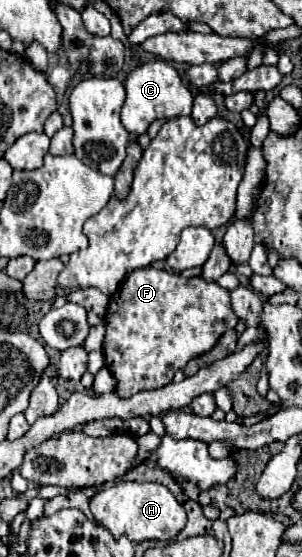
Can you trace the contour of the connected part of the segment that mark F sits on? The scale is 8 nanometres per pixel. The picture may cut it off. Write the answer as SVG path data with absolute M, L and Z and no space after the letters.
M148 266L148 268L140 268L140 270L134 270L134 272L122 282L122 286L118 288L118 292L110 296L110 304L108 304L108 312L106 312L104 356L106 356L106 368L112 372L112 376L114 376L116 382L118 382L118 388L116 388L118 396L126 398L126 396L134 396L134 394L140 392L140 390L154 390L154 388L162 388L162 386L170 384L170 382L172 382L172 376L174 376L176 370L182 370L192 358L202 356L204 352L208 352L208 350L218 342L218 338L220 338L226 330L232 330L236 324L238 324L238 318L234 316L232 306L230 306L230 292L224 290L222 286L218 286L216 282L204 282L200 276L196 276L196 278L182 278L182 276L176 274L176 272L156 270L156 268L152 268L152 266Z

